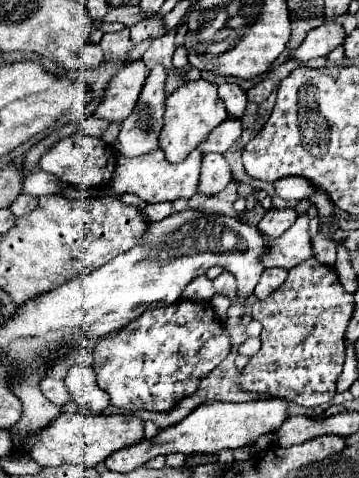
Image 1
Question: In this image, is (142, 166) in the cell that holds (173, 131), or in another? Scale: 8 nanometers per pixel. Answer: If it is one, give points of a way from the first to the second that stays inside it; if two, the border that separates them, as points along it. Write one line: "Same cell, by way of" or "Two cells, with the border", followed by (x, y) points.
Two cells, with the border (160, 148), (164, 151), (166, 157), (174, 163), (185, 160), (192, 151), (197, 150)

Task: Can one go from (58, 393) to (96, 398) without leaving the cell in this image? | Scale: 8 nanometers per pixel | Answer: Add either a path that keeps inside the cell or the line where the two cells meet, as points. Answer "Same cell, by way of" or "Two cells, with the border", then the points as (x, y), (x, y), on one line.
Two cells, with the border (63, 378), (66, 387), (69, 388), (71, 400)

